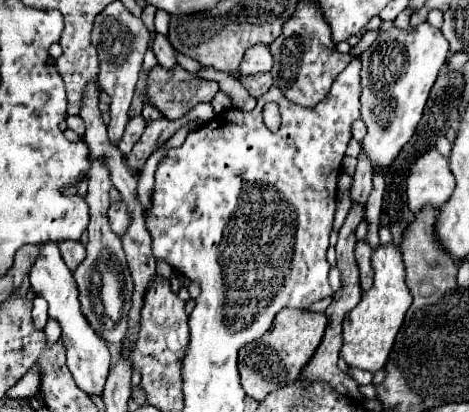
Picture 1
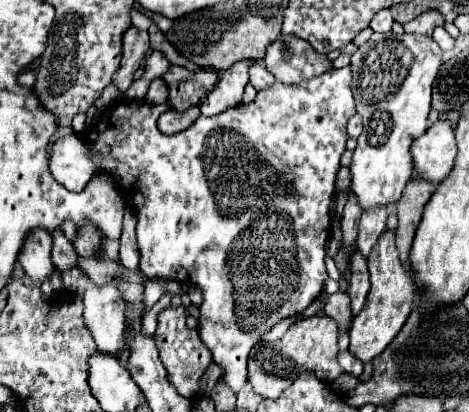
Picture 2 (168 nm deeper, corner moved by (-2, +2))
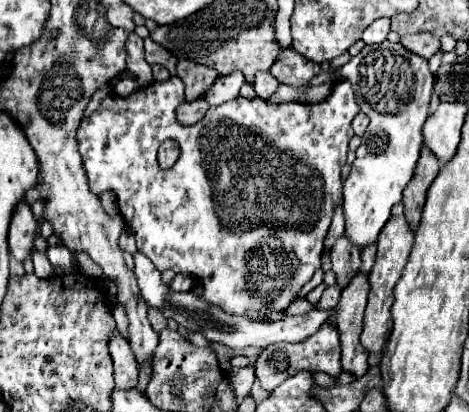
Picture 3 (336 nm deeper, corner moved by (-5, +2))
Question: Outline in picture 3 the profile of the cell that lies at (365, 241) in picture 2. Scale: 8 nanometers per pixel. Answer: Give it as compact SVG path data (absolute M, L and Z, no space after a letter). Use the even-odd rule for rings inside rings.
M376 243L374 245L366 245L362 249L362 265L360 265L360 271L370 273L372 265L374 265L374 255L376 255Z

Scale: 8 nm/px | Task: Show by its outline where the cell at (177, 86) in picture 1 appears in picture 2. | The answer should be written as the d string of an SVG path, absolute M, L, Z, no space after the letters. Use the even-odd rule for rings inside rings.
M171 65L169 71L163 75L165 83L169 85L171 105L177 111L185 111L193 105L199 105L205 95L217 85L217 73L209 69L189 71L185 67Z

